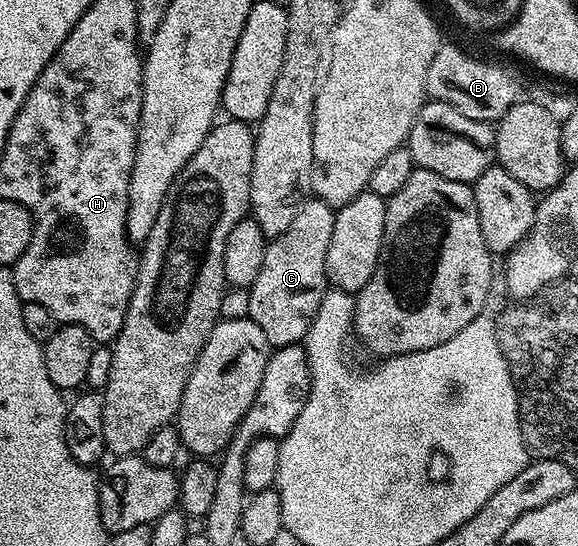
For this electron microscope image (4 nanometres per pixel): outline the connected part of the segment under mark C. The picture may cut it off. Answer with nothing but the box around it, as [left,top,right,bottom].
[247,199,336,347]

